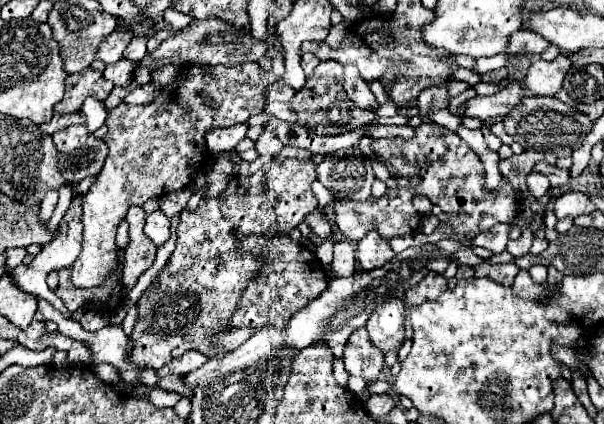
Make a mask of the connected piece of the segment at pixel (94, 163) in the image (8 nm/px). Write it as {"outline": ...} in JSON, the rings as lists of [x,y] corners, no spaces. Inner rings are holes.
{"outline":[[[71,125],[53,133],[53,143],[59,151],[59,171],[73,185],[97,175],[107,157],[105,143],[83,125]]]}

